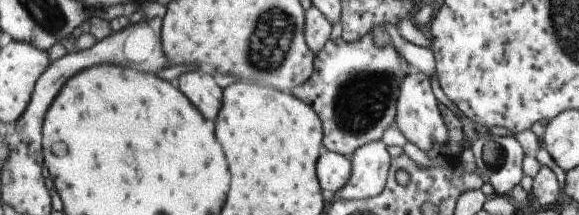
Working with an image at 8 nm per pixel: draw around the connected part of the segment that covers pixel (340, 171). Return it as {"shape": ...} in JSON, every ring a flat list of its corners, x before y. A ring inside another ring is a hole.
{"shape":[[323,151,318,163,318,177,329,197,339,193,349,183,352,171,352,160,346,155]]}

